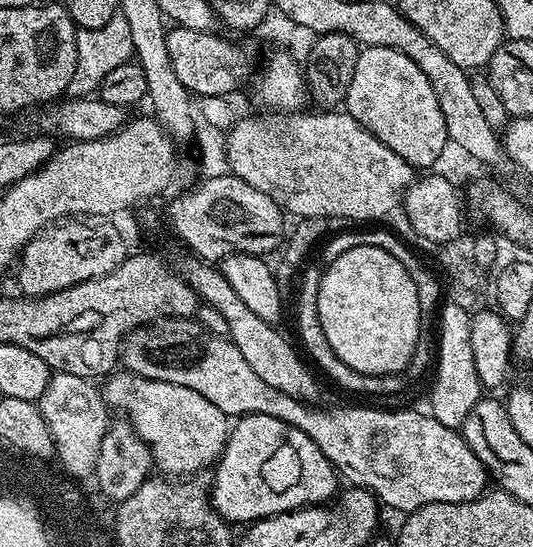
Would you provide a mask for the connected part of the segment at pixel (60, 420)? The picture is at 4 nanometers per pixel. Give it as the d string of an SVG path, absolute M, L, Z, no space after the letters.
M53 372L38 402L42 419L50 427L55 460L60 460L59 468L71 477L94 474L102 439L110 424L110 406L103 392L92 385L95 384L87 377Z

